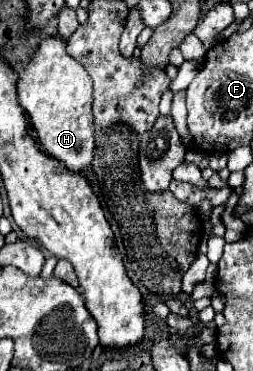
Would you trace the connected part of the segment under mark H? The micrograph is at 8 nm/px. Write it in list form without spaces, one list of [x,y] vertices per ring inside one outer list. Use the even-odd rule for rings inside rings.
[[[47,38],[41,42],[31,64],[19,78],[19,104],[27,112],[41,148],[59,160],[69,172],[83,172],[95,154],[95,130],[91,116],[91,78],[83,66],[65,52],[65,40]]]

